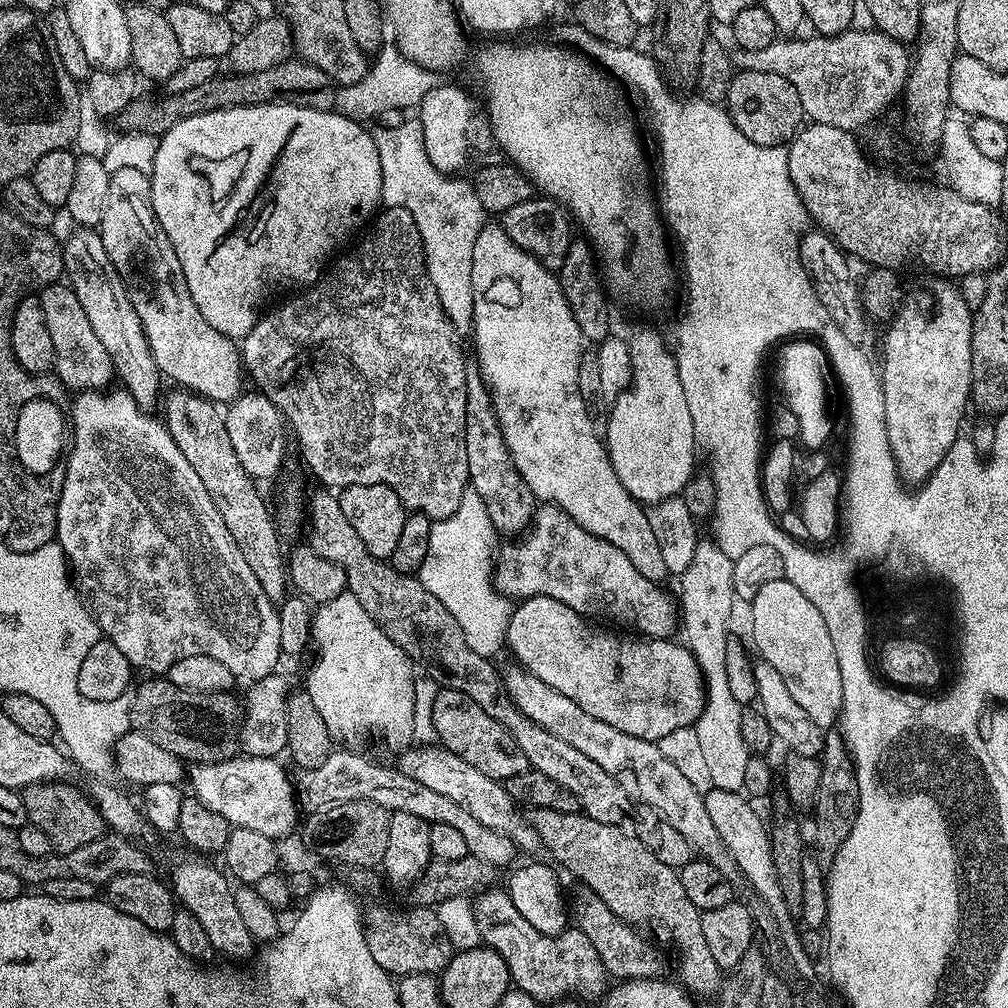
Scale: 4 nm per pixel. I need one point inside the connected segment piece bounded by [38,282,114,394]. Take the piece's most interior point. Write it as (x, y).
(80, 362)

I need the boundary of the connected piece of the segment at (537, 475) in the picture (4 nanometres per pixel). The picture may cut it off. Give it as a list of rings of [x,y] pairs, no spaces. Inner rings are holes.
[[[485,223],[484,228],[478,234],[478,240],[474,242],[472,327],[470,332],[471,335],[476,335],[476,360],[480,363],[478,371],[483,376],[484,383],[488,385],[488,391],[492,393],[492,405],[496,411],[498,426],[502,432],[506,450],[510,450],[510,454],[514,458],[514,466],[518,466],[518,474],[522,474],[526,486],[530,486],[530,490],[537,501],[553,504],[562,510],[566,510],[566,514],[570,514],[570,518],[574,518],[574,522],[578,522],[578,526],[582,526],[582,530],[610,542],[610,546],[618,546],[618,550],[622,550],[622,554],[626,554],[626,558],[630,558],[630,562],[634,564],[634,570],[638,570],[638,574],[657,582],[664,582],[664,579],[669,579],[670,573],[666,570],[666,562],[662,562],[662,553],[659,550],[658,542],[654,538],[654,529],[650,526],[650,518],[645,505],[635,500],[626,488],[618,482],[617,475],[613,472],[613,466],[608,460],[608,450],[601,433],[598,428],[596,432],[591,418],[588,417],[588,408],[584,405],[587,404],[586,397],[578,390],[578,366],[582,359],[582,351],[580,352],[582,337],[578,330],[578,322],[574,322],[574,314],[570,314],[570,306],[566,306],[566,294],[562,294],[559,275],[551,272],[546,266],[539,264],[526,250],[522,250],[522,246],[518,246],[504,233],[503,227],[499,223]]]

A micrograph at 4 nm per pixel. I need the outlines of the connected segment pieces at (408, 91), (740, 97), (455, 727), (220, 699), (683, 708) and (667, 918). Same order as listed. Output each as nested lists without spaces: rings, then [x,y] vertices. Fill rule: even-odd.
[[[381,47],[380,51],[375,53],[368,74],[363,79],[337,87],[335,111],[349,116],[352,120],[369,122],[368,120],[374,119],[375,116],[384,116],[387,112],[400,112],[403,108],[419,109],[426,94],[436,88],[437,73],[410,62],[399,47],[388,47]]]
[[[737,71],[732,77],[726,107],[734,126],[738,126],[738,130],[758,146],[774,148],[787,145],[802,127],[804,111],[798,90],[790,86],[790,82],[782,78],[782,74]]]
[[[440,688],[437,696],[430,700],[432,706],[432,725],[436,731],[435,739],[443,747],[449,748],[458,758],[470,762],[470,766],[482,770],[490,778],[501,782],[514,778],[514,774],[520,774],[529,769],[526,756],[515,745],[514,738],[478,702],[466,698],[458,690]]]
[[[144,678],[140,685],[135,685],[130,696],[132,706],[132,728],[146,734],[150,742],[158,742],[162,750],[170,750],[182,762],[195,766],[198,764],[217,764],[223,760],[231,760],[238,752],[238,729],[241,726],[242,704],[232,697],[231,691],[191,692],[174,686],[166,678]]]
[[[532,596],[512,608],[506,648],[508,646],[512,651],[516,659],[513,661],[519,667],[546,682],[546,686],[554,686],[558,694],[566,694],[570,702],[582,706],[582,710],[598,718],[598,722],[606,722],[606,726],[622,730],[622,734],[634,734],[634,738],[658,742],[673,730],[693,727],[703,710],[705,689],[704,675],[691,650],[683,643],[675,644],[672,638],[649,640],[636,634],[615,636],[612,632],[599,632],[596,628],[599,627],[570,610],[566,602],[558,602],[558,598]]]
[[[533,808],[527,813],[526,819],[537,831],[543,851],[548,851],[570,875],[582,880],[584,886],[602,902],[606,902],[608,909],[621,922],[628,926],[633,924],[636,928],[649,928],[660,940],[672,940],[676,947],[676,972],[680,975],[678,980],[689,993],[700,997],[719,989],[722,976],[710,954],[710,946],[706,946],[706,938],[702,938],[701,911],[694,906],[694,902],[690,902],[690,898],[686,898],[686,890],[682,890],[677,869],[660,862],[638,838],[623,833],[618,826],[596,822],[582,811],[559,812],[549,808]]]

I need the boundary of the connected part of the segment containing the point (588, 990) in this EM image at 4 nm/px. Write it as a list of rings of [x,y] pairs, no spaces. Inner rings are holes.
[[[489,887],[475,897],[472,916],[476,919],[477,934],[484,939],[481,941],[506,962],[509,981],[538,1002],[564,1000],[567,996],[599,1001],[610,987],[610,977],[590,938],[575,926],[566,927],[557,936],[539,933],[518,914],[511,895],[496,887]]]

